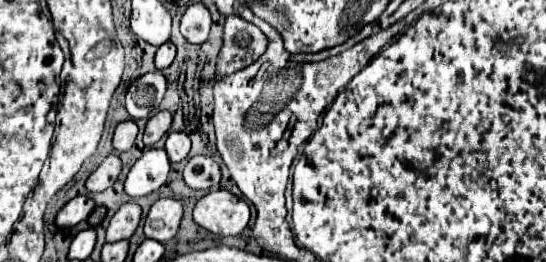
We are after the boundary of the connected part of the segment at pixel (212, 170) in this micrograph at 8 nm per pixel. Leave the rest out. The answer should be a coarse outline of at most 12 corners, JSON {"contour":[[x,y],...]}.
{"contour":[[194,156],[184,182],[210,190],[220,182],[220,166],[210,156]]}

